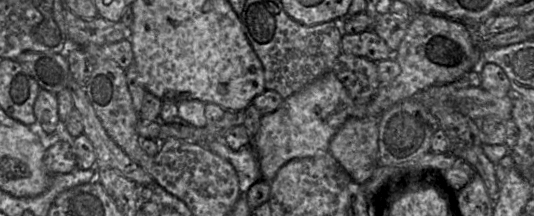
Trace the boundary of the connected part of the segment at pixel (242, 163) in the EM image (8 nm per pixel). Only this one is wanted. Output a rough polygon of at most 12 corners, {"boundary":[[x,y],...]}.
{"boundary":[[223,140],[206,147],[232,164],[241,193],[262,179],[252,146],[235,151]]}

